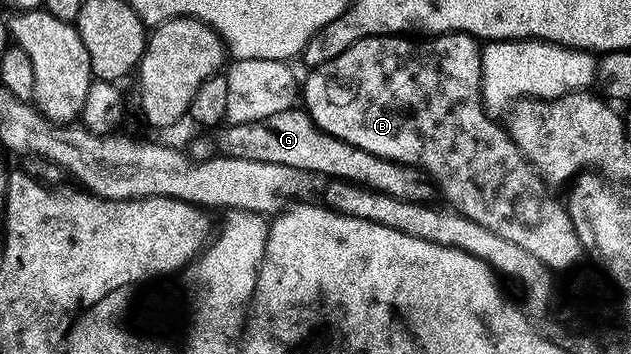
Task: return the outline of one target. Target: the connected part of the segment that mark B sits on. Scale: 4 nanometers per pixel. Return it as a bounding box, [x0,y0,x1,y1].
[303,31,585,273]

